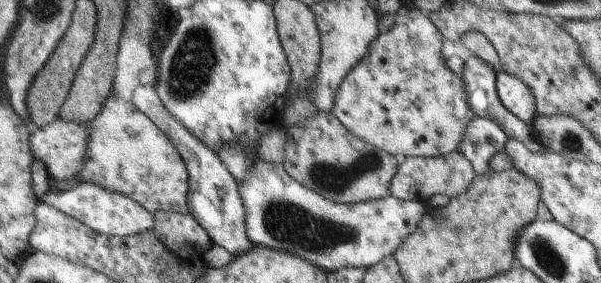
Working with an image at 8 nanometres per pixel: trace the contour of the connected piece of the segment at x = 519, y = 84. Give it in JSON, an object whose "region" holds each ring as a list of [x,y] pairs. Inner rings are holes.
{"region":[[[504,69],[496,72],[497,93],[502,104],[514,116],[532,125],[537,116],[535,96],[530,87]]]}

